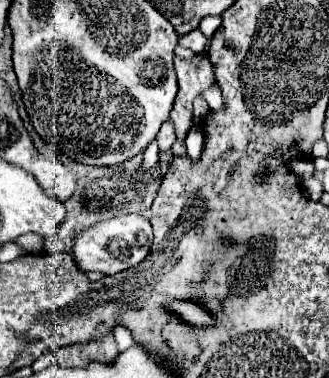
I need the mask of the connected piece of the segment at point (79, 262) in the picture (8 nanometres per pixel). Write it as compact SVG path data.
M126 214L126 216L116 216L104 222L96 222L92 226L86 226L74 236L74 262L82 272L92 272L100 270L106 276L122 272L126 268L136 266L148 256L148 250L152 246L152 226L150 222L140 216L140 214Z

